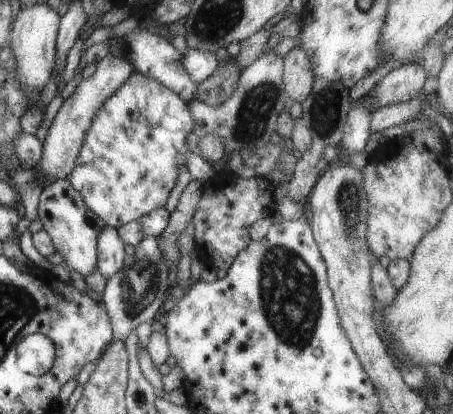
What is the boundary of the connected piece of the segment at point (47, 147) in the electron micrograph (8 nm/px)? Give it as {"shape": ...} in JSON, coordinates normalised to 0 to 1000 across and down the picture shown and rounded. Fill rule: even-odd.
{"shape":[[[236,128],[212,150],[210,171],[192,191],[179,191],[161,225],[126,266],[93,343],[93,379],[79,396],[91,425],[104,425],[110,440],[141,432],[163,403],[188,316],[203,287],[203,275],[223,256],[223,249],[276,198],[276,191],[296,171],[294,157],[276,138],[256,138]]]}

